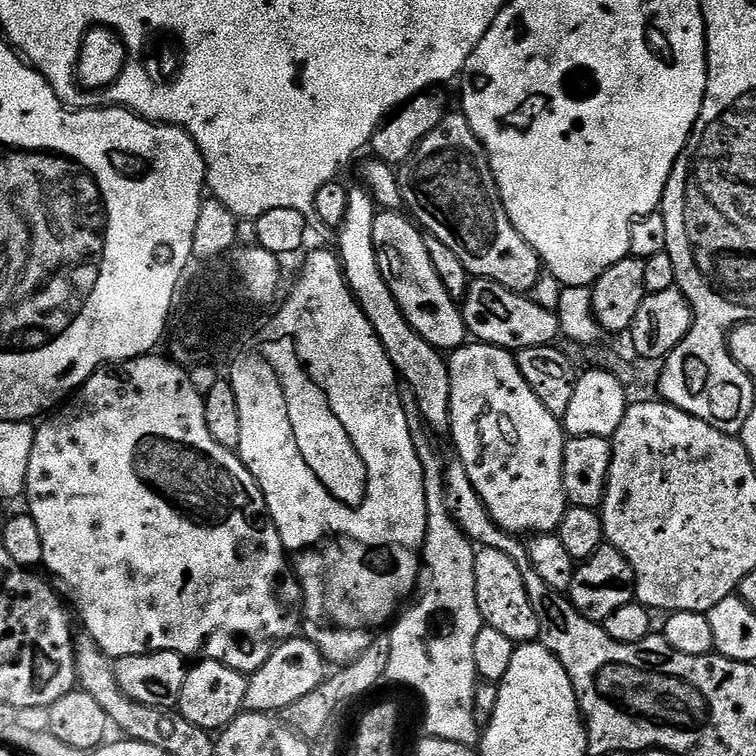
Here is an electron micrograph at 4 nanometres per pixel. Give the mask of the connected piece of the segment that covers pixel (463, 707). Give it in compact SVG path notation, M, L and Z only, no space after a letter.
M414 406L408 408L406 426L410 426L410 438L414 442L418 462L422 462L422 478L424 479L428 517L426 518L426 534L420 557L420 575L416 581L414 599L399 613L398 619L395 621L397 624L388 636L390 666L388 667L387 679L393 680L396 684L409 684L424 699L425 729L423 731L427 735L472 746L478 740L478 725L474 718L474 694L478 683L474 664L474 640L478 637L480 628L485 625L478 610L478 594L474 590L474 562L476 561L477 549L469 540L468 535L454 522L454 518L446 506L444 490L446 466L444 462L440 462L434 444L428 438L428 434L430 435L429 427L421 418L420 411Z

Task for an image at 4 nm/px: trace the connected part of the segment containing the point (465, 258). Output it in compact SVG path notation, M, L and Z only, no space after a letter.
M452 110L444 115L442 122L438 122L438 126L434 126L434 130L430 130L428 137L414 150L412 157L399 165L398 175L400 199L411 219L427 235L438 238L438 242L446 242L451 252L458 254L468 273L476 278L498 282L511 292L531 293L531 288L540 280L540 272L542 276L540 255L528 245L522 234L518 234L518 230L514 230L500 201L500 191L490 170L488 156L463 111Z

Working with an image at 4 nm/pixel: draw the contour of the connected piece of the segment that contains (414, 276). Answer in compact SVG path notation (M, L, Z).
M380 210L374 218L374 250L378 254L378 266L390 294L398 302L402 314L414 326L414 330L426 342L441 350L455 350L465 343L466 329L461 305L446 294L430 254L426 254L425 233L403 211Z

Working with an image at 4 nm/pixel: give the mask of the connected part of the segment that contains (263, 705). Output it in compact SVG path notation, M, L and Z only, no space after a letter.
M297 634L290 640L284 640L272 651L270 658L248 676L244 707L250 712L283 713L298 698L306 698L310 690L314 690L326 678L326 661L317 652L313 644L303 635Z

